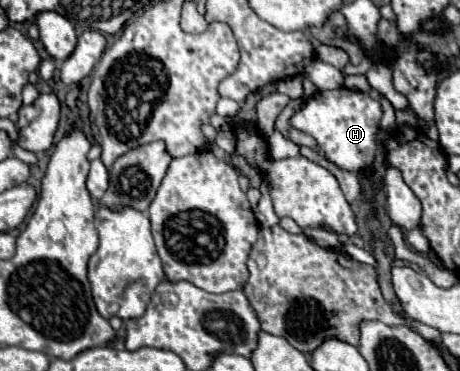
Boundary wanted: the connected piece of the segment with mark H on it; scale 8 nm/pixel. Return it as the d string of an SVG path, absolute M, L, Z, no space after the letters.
M339 87L335 91L317 91L299 109L299 131L311 135L317 141L323 155L339 169L361 173L371 167L379 149L377 131L381 115L381 103L371 99L367 93L351 91L345 87Z

